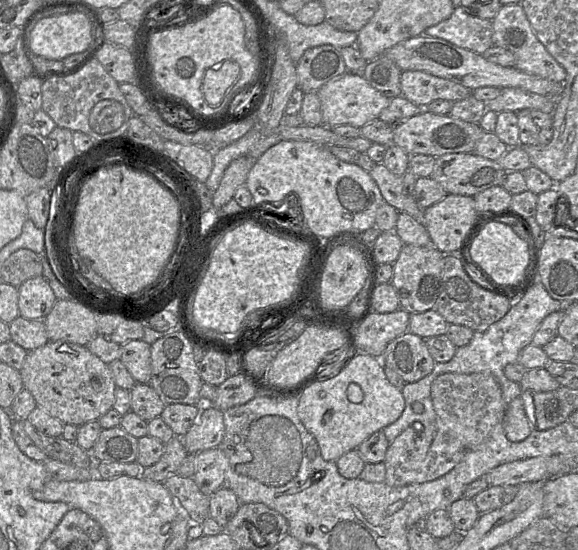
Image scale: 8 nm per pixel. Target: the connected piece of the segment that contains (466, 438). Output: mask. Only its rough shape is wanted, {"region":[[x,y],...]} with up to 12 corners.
{"region":[[489,372],[432,383],[435,422],[387,448],[391,487],[436,480],[502,422]]}

